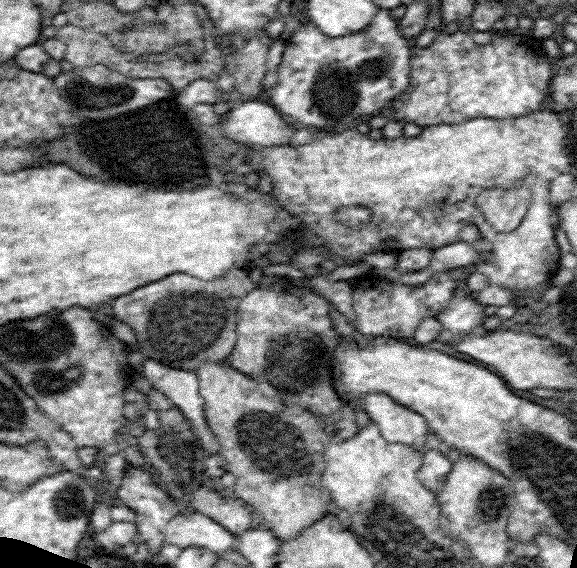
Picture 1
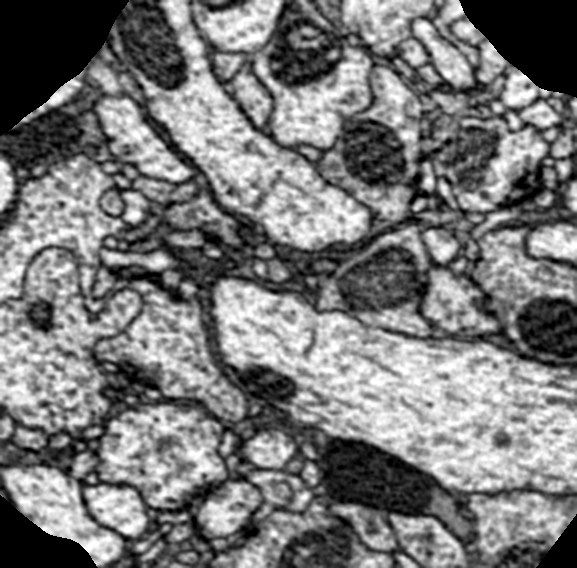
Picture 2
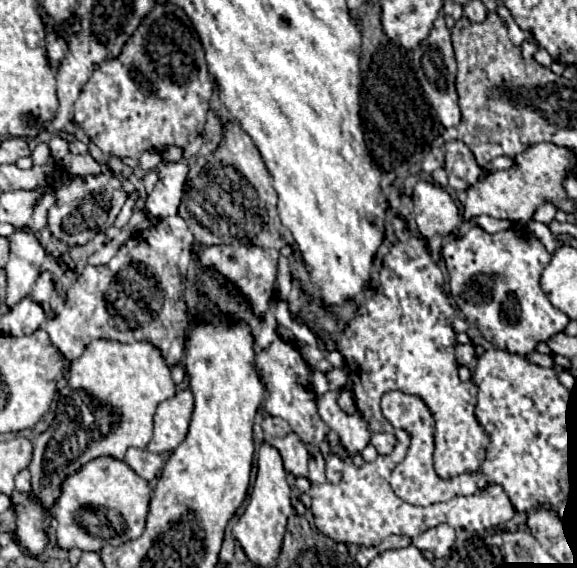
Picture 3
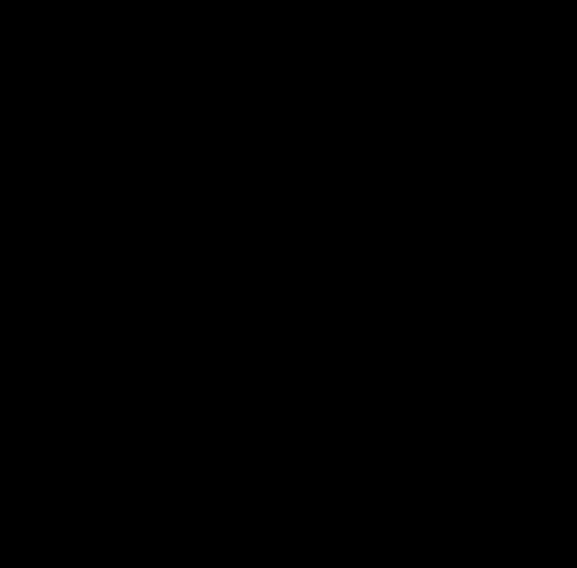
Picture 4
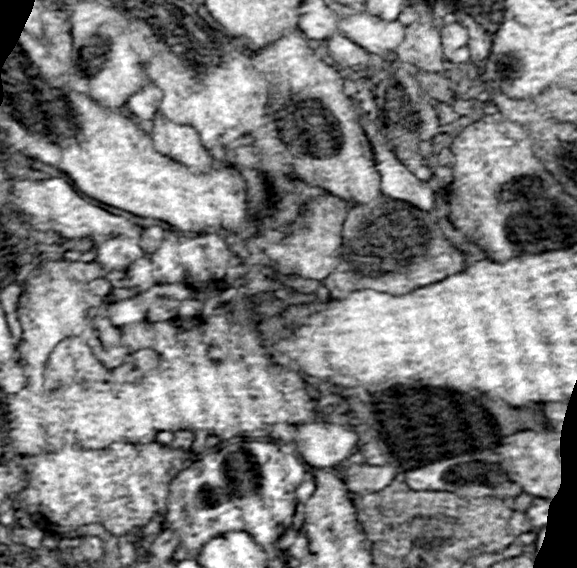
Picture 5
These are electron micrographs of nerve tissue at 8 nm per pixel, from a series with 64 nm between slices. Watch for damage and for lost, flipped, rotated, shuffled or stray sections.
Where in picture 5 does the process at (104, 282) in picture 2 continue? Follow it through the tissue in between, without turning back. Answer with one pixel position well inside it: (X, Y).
(109, 337)

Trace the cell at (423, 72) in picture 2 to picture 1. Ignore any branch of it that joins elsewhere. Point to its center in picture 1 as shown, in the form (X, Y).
(231, 512)

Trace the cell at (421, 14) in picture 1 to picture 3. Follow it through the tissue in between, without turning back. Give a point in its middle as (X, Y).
(567, 346)

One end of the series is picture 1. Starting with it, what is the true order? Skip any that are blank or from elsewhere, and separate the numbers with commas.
1, 5, 3, 2

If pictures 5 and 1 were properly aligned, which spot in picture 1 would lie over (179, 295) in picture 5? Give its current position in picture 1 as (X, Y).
(397, 272)

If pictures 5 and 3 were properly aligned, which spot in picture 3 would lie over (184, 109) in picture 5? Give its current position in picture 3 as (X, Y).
(140, 424)

